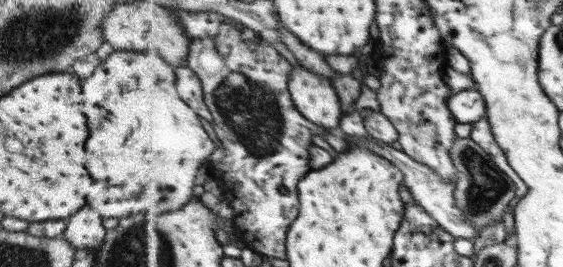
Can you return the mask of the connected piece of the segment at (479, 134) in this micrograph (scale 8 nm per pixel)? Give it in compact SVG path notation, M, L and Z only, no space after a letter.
M484 117L481 121L474 124L470 138L483 147L483 150L493 157L494 162L517 184L517 197L522 198L525 196L528 192L528 185L519 177L519 174L508 162L506 154L494 136L488 117Z

